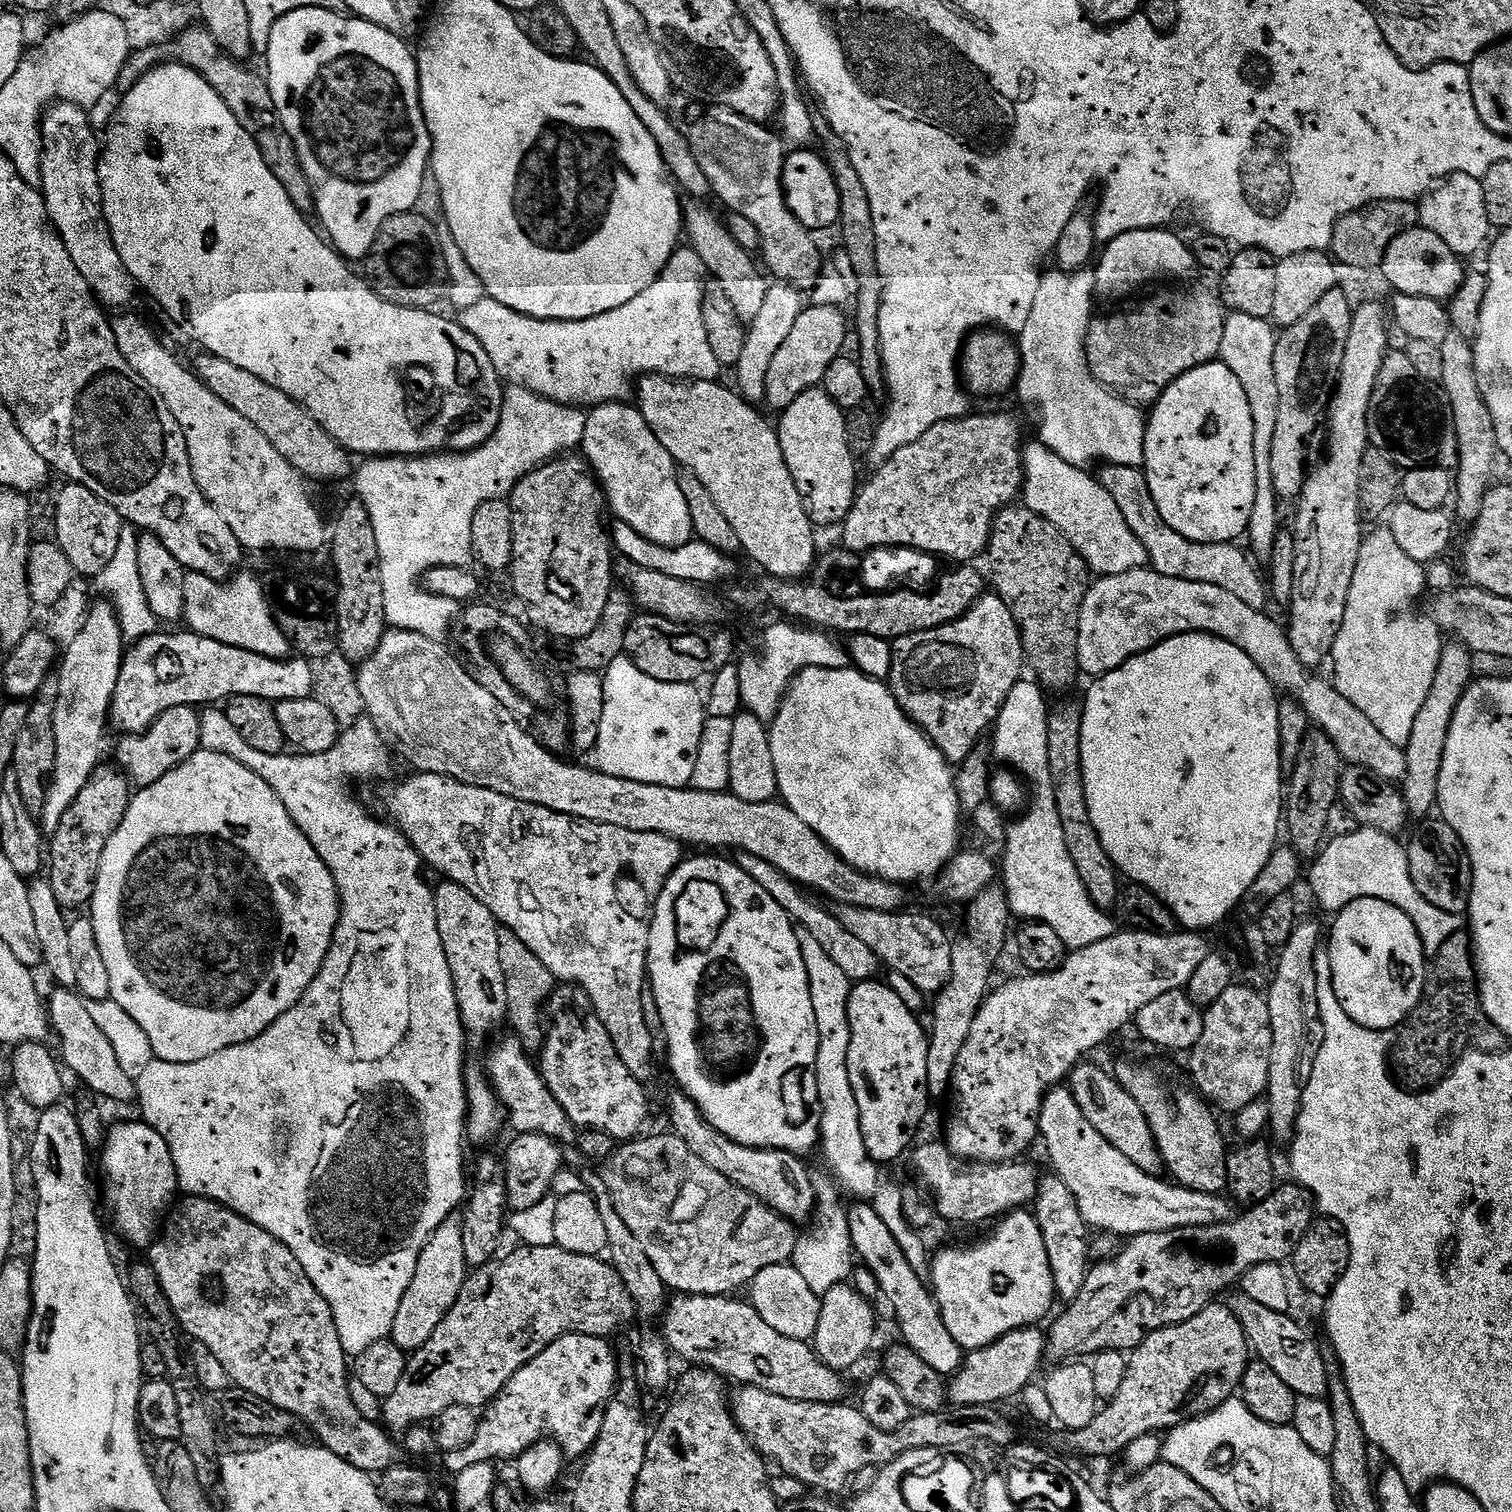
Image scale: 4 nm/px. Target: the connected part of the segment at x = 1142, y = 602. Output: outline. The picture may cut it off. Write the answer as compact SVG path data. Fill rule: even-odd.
M1151 566L1130 570L1126 574L1102 576L1089 587L1082 602L1077 640L1079 671L1084 676L1088 675L1088 678L1105 676L1110 670L1120 668L1130 658L1150 650L1163 640L1169 640L1171 636L1181 636L1187 632L1208 632L1211 636L1217 636L1238 646L1238 650L1249 656L1250 662L1254 662L1254 666L1258 666L1258 670L1266 674L1268 681L1277 690L1300 704L1309 721L1317 729L1324 731L1330 741L1334 742L1344 762L1370 770L1383 780L1403 781L1406 774L1405 749L1394 746L1394 742L1388 741L1374 726L1374 722L1370 722L1370 718L1366 718L1366 714L1362 714L1362 710L1354 706L1354 702L1342 698L1342 694L1331 679L1319 680L1316 674L1313 674L1294 654L1294 646L1290 646L1287 627L1281 621L1279 624L1274 617L1267 616L1268 614L1267 611L1254 606L1246 606L1246 602L1222 590L1222 586L1214 586L1210 582L1186 582L1182 578L1166 578L1166 574L1158 574Z

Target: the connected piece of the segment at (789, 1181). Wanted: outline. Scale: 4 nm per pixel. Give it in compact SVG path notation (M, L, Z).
M673 1090L668 1096L668 1116L672 1119L671 1131L674 1135L682 1138L682 1142L686 1142L686 1146L690 1146L690 1150L694 1150L694 1154L698 1154L698 1158L706 1162L706 1166L718 1170L722 1178L730 1178L730 1182L766 1201L775 1212L793 1222L801 1222L800 1220L806 1219L807 1216L809 1219L815 1213L818 1192L815 1187L812 1189L812 1180L804 1169L805 1161L801 1157L777 1148L742 1146L726 1138L726 1134L710 1126L696 1103L679 1090Z

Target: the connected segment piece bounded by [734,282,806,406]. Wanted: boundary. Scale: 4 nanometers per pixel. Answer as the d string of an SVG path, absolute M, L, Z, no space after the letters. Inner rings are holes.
M776 282L769 287L766 302L762 305L758 318L754 318L747 325L746 346L742 349L742 358L738 358L738 362L734 366L734 372L736 372L737 384L735 387L749 404L756 406L764 400L766 373L770 371L770 362L774 359L774 354L778 354L782 342L786 342L794 322L798 322L798 314L802 314L805 307L806 296L801 289L794 284Z

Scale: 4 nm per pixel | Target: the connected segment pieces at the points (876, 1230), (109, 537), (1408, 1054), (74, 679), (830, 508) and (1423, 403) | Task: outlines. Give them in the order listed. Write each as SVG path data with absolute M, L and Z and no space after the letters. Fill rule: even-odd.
M856 1202L853 1203L851 1207L848 1208L848 1225L850 1226L850 1238L852 1239L852 1251L858 1257L859 1263L863 1265L865 1268L869 1268L871 1272L874 1274L874 1278L878 1282L878 1286L880 1287L880 1295L884 1300L888 1299L888 1304L892 1307L892 1312L896 1315L896 1324L900 1327L900 1336L899 1339L903 1341L903 1343L907 1344L910 1350L914 1350L918 1354L918 1358L922 1358L922 1362L926 1362L926 1366L934 1366L934 1370L938 1370L938 1374L945 1378L951 1377L956 1373L958 1369L960 1369L960 1365L962 1363L962 1349L958 1346L958 1342L954 1342L954 1338L950 1338L950 1330L946 1330L946 1322L942 1318L942 1314L940 1313L940 1307L938 1306L938 1302L936 1301L935 1295L929 1287L927 1283L924 1283L919 1280L918 1276L914 1274L914 1271L911 1270L910 1265L906 1262L906 1258L902 1255L902 1251L898 1246L897 1239L890 1234L889 1227L886 1226L886 1223L882 1222L880 1218L878 1218L877 1211L872 1208L871 1203L868 1202Z
M71 482L63 485L60 497L56 500L56 533L54 539L60 549L70 558L70 566L81 577L95 578L106 566L110 566L110 558L118 551L118 538L126 526L120 519L118 510L110 506L110 502L102 502L94 490L86 490L86 486Z
M1441 983L1427 993L1420 1004L1404 1019L1390 1049L1390 1068L1405 1089L1422 1092L1435 1088L1449 1072L1458 1057L1469 1047L1468 1035L1476 1015L1481 1015L1480 993L1471 983Z
M100 603L104 604L87 609L86 626L79 631L78 638L67 644L68 653L65 656L63 653L58 664L60 685L54 710L56 765L50 777L42 813L42 828L48 834L56 833L66 810L70 810L74 798L82 794L82 786L86 786L101 763L104 727L107 729L110 724L114 690L118 686L120 667L124 664L126 641L120 619L111 603Z
M817 386L798 394L788 408L779 413L778 431L782 454L786 458L786 466L790 466L790 474L794 478L794 486L798 486L798 494L804 503L806 514L812 519L813 525L828 528L831 524L843 525L856 501L858 480L856 484L857 457L853 456L850 446L846 446L845 409L840 408Z
M1391 352L1384 357L1382 370L1378 370L1378 382L1376 383L1376 395L1374 397L1374 410L1368 413L1368 442L1369 445L1382 454L1386 454L1402 470L1413 468L1443 468L1455 469L1458 462L1458 434L1454 434L1454 422L1450 402L1444 395L1444 389L1440 384L1428 384L1421 396L1412 396L1416 392L1416 384L1421 383L1418 369L1410 363L1407 352Z

